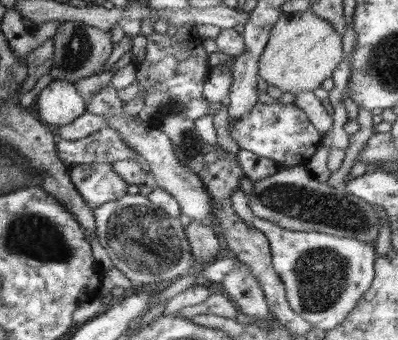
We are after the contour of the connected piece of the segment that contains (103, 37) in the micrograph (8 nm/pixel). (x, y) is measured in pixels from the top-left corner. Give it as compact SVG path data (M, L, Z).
M63 22L54 34L54 66L49 73L53 81L60 80L75 84L82 78L88 78L106 63L113 52L111 32L99 30L84 22Z

